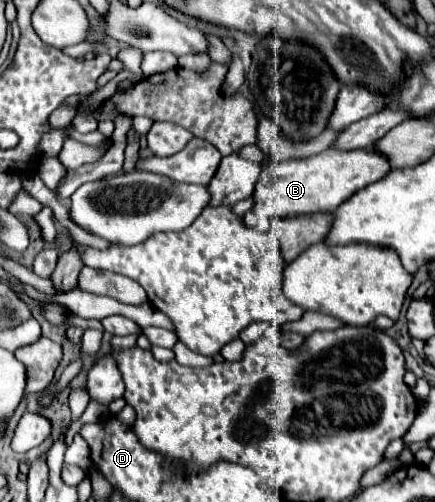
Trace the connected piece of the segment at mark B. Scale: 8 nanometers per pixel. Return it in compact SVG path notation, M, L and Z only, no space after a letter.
M375 147L365 149L325 149L313 157L305 159L287 159L281 163L269 163L261 171L261 179L255 187L253 213L259 221L267 223L271 217L287 217L287 215L303 215L303 213L333 213L345 199L349 199L355 191L367 187L383 179L391 171L391 165L381 151Z

